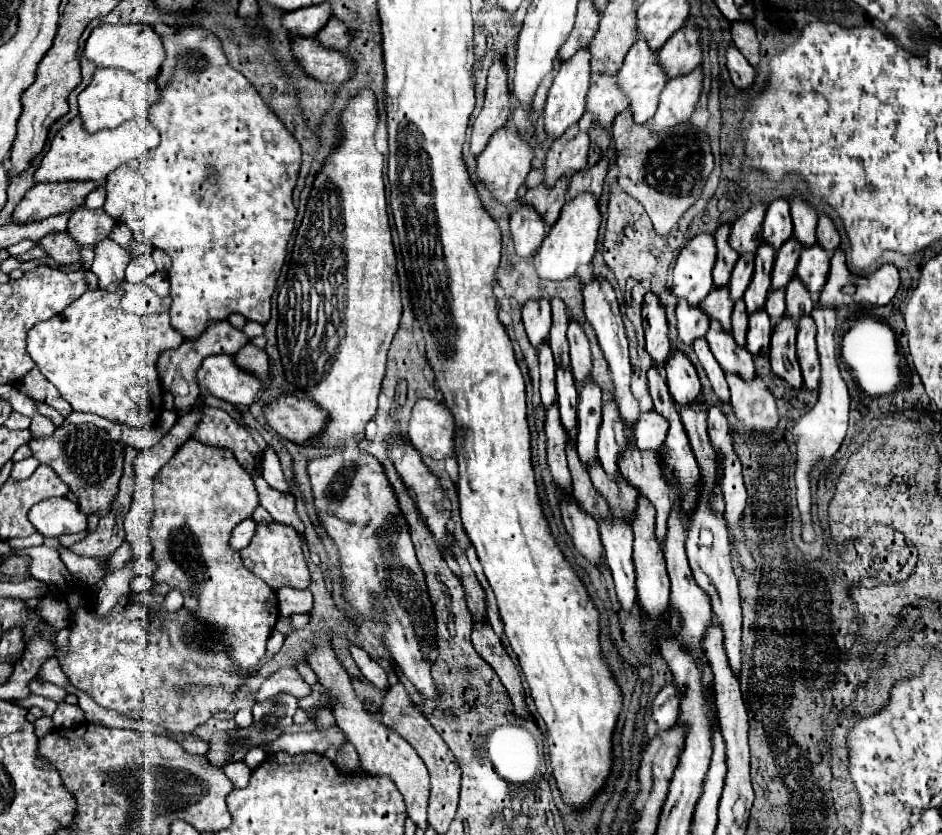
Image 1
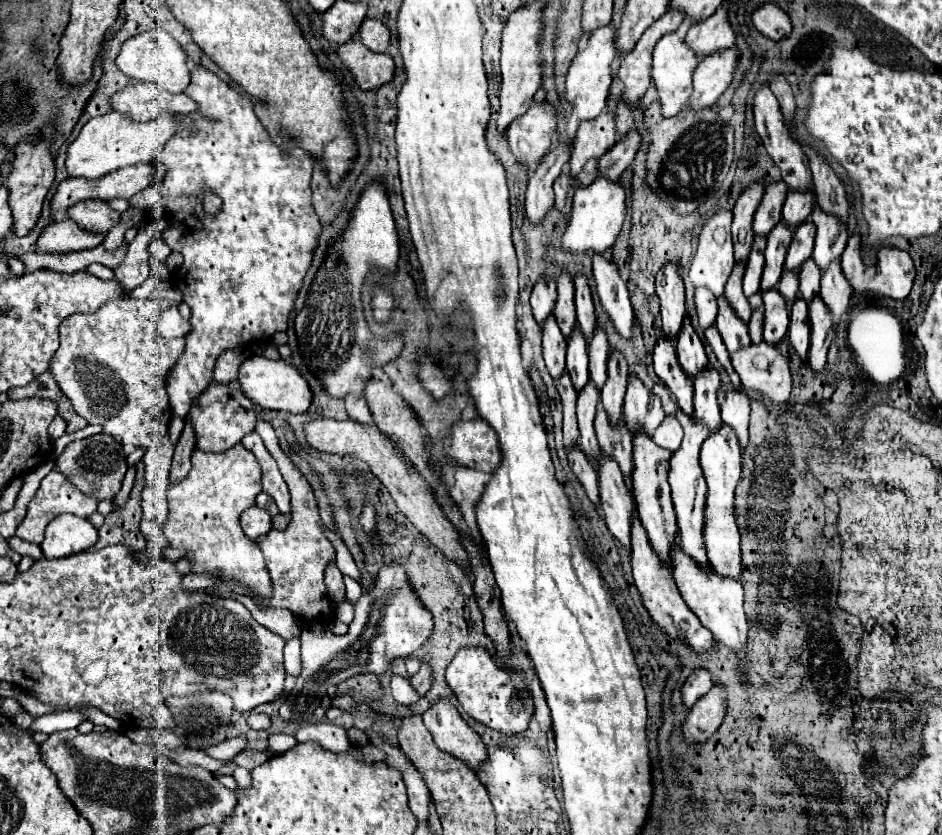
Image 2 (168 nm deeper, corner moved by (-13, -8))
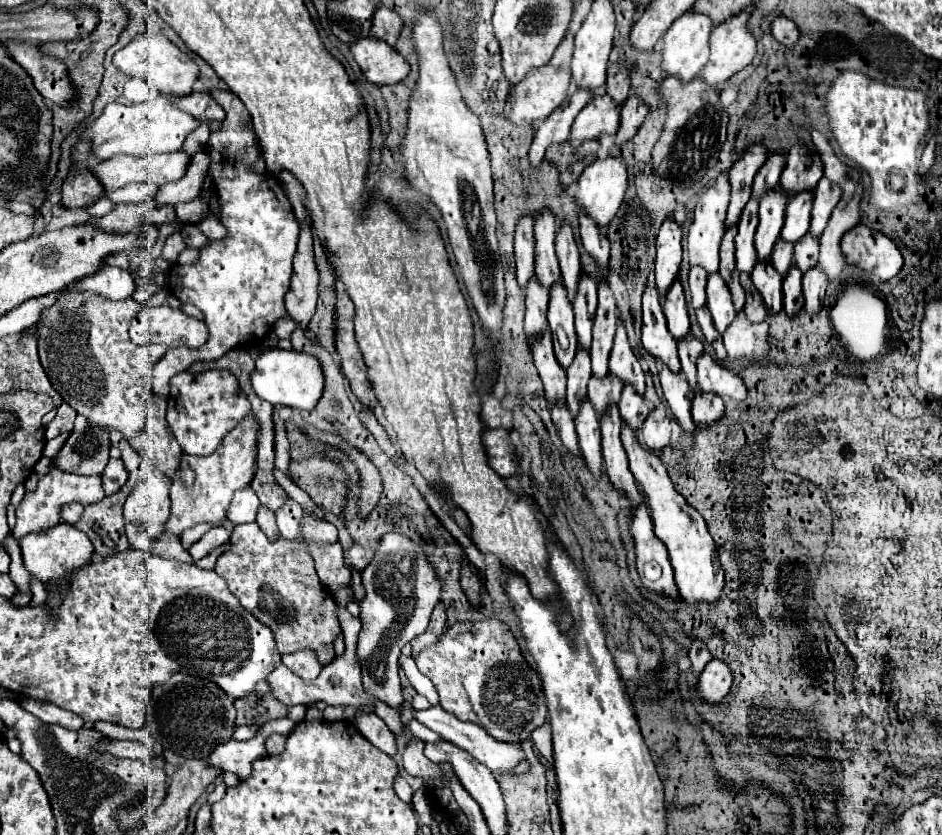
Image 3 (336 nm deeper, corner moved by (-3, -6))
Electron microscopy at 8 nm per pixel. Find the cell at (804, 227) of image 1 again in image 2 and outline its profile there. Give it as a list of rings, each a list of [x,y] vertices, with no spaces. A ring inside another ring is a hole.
[[[764,86],[754,98],[754,118],[756,118],[756,132],[758,132],[764,148],[776,162],[776,166],[782,170],[782,180],[788,184],[788,188],[812,188],[812,172],[808,168],[808,158],[802,152],[802,146],[790,136],[790,132],[784,124],[784,116],[780,112],[778,100],[770,92],[768,86]]]

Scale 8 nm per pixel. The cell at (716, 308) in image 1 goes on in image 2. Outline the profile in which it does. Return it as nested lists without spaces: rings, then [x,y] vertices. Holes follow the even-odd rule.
[[[736,262],[734,264],[734,270],[726,282],[726,292],[724,296],[728,298],[728,302],[732,304],[732,308],[736,310],[736,314],[748,322],[750,320],[750,314],[752,314],[752,308],[748,304],[748,298],[744,296],[742,292],[742,276],[744,276],[744,262]]]

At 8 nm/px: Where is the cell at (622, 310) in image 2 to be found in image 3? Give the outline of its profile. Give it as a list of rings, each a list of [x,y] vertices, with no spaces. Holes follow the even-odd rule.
[[[580,214],[580,240],[584,250],[594,260],[594,264],[600,268],[608,268],[610,242],[586,214]]]

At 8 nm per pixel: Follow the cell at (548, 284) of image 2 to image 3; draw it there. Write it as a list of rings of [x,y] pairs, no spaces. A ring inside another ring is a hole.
[[[522,218],[516,226],[514,256],[516,256],[516,278],[522,288],[534,278],[534,222],[532,218]]]

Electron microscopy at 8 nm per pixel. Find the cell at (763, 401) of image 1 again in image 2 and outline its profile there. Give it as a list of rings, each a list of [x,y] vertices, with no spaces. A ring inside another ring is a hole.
[[[764,340],[760,344],[750,344],[732,354],[732,364],[742,380],[742,388],[764,394],[776,406],[790,400],[792,376],[788,358],[780,354],[778,346]]]

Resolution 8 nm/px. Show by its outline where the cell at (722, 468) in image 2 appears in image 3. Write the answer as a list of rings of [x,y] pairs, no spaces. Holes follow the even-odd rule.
[[[704,392],[694,396],[692,418],[700,430],[708,430],[712,424],[718,424],[722,416],[724,416],[724,404],[720,396],[704,394]]]

